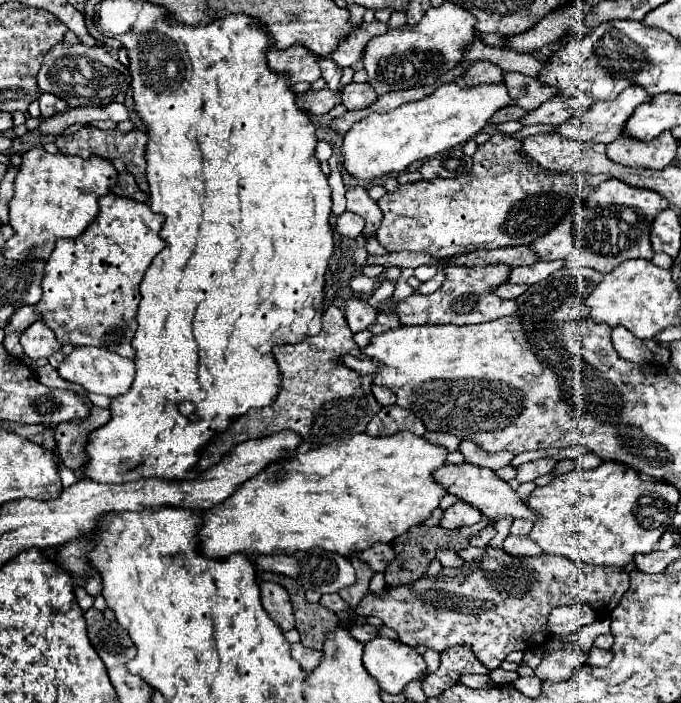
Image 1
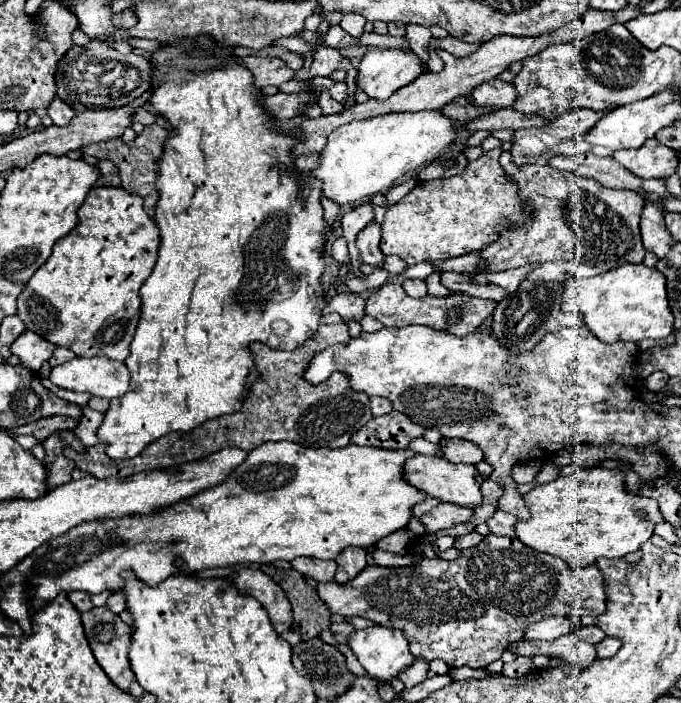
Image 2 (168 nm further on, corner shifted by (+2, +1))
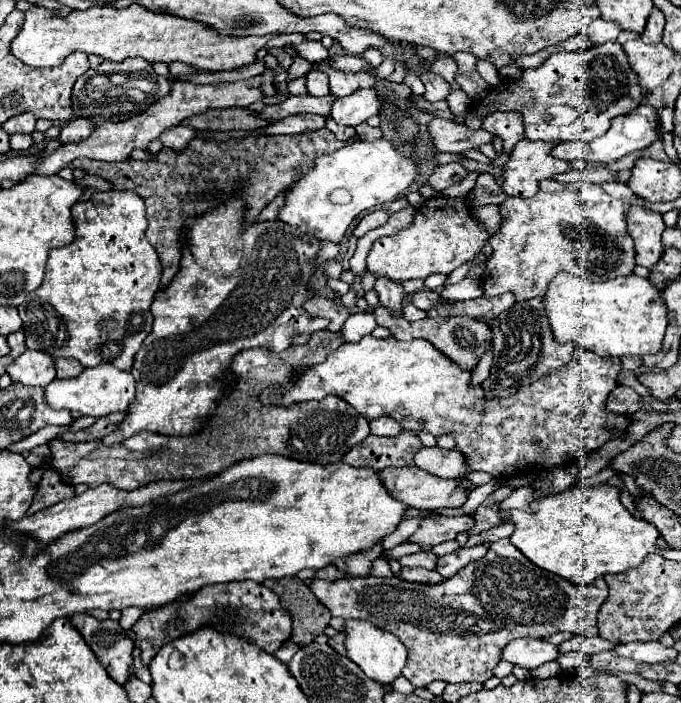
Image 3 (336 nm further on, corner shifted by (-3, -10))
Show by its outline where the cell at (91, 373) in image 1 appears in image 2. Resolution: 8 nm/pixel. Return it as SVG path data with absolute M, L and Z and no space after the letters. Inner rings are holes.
M74 358L66 364L54 366L50 382L72 392L86 392L98 398L120 398L128 392L130 372L126 364L108 358Z

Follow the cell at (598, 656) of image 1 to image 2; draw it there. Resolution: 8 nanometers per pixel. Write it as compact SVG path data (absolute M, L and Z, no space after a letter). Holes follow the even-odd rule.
M606 636L604 642L596 645L598 650L598 658L608 658L608 656L614 656L618 650L620 650L620 638L614 638L614 636Z

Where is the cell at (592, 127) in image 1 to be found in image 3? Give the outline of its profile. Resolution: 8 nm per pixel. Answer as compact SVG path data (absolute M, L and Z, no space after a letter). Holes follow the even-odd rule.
M521 139L513 147L511 157L503 167L503 191L511 197L533 197L539 189L537 185L541 179L549 179L569 171L569 161L551 155L551 149L555 145L557 143Z

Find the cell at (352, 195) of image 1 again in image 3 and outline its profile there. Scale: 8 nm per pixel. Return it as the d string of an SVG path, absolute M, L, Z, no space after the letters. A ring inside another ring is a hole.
M379 277L377 283L375 283L375 291L381 299L381 305L397 311L397 315L401 313L403 297L405 297L405 291L403 291L401 283L397 283L393 279L387 279L387 277Z

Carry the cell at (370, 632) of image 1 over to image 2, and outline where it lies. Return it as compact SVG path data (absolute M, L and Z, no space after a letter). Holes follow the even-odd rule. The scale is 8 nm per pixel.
M340 622L340 624L332 624L330 626L334 638L338 644L346 644L346 638L348 638L348 632L354 632L354 626L348 624L348 622Z

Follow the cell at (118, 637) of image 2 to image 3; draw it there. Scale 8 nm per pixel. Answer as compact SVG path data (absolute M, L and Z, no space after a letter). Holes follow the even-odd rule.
M73 615L71 623L93 649L109 677L115 683L125 685L133 665L133 641L121 625L111 619L97 621L91 615Z

